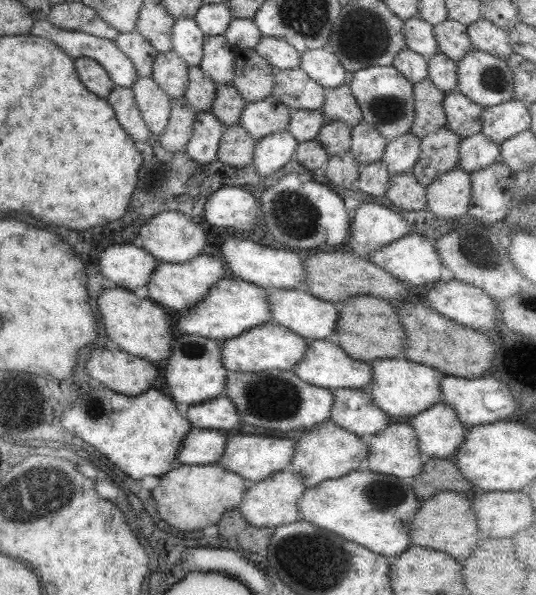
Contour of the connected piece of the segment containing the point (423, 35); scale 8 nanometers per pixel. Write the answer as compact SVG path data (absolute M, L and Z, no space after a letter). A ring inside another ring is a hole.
M417 16L402 21L402 35L406 48L425 58L439 52L432 27Z

